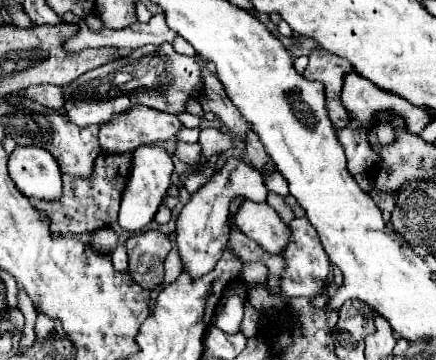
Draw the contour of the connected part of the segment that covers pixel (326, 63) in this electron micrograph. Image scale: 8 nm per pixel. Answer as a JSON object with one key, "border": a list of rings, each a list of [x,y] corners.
{"border":[[[316,49],[308,55],[308,67],[304,71],[304,77],[310,81],[322,81],[326,87],[326,103],[330,109],[330,115],[334,117],[332,123],[334,127],[340,131],[342,127],[348,127],[350,123],[350,111],[346,111],[346,107],[342,107],[340,103],[340,91],[342,91],[342,83],[344,83],[344,75],[352,73],[354,67],[350,67],[350,63],[342,57],[336,57],[328,51]]]}

